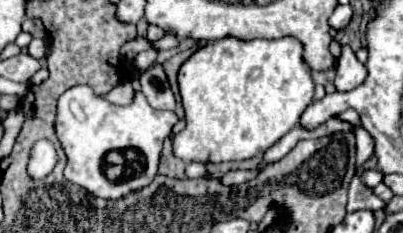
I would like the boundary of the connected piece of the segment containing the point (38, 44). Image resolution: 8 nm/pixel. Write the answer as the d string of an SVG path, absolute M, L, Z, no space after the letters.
M32 39L28 45L28 55L32 55L34 59L42 59L46 55L46 43L42 39Z

